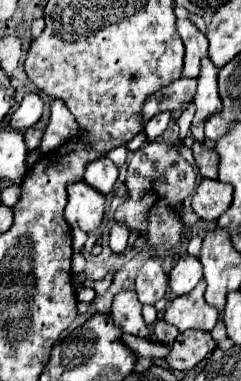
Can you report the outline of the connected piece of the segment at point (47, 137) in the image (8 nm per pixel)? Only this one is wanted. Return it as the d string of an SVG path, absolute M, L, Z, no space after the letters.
M54 100L50 122L44 130L44 138L40 144L40 152L52 152L58 146L70 142L72 138L78 138L78 134L80 134L80 126L76 124L74 116L60 100Z

